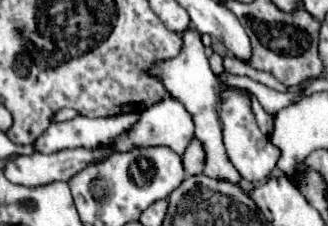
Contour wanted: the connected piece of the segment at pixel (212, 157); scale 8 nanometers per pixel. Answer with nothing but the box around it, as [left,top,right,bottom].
[148,30,242,184]

